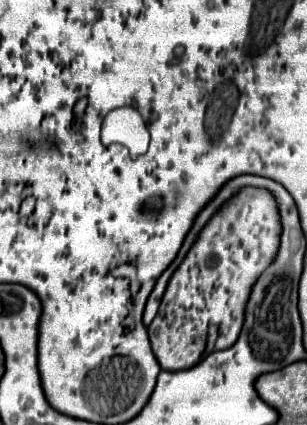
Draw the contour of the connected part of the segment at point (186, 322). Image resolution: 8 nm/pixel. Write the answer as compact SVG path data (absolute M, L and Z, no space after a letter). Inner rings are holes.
M242 187L208 219L208 223L198 233L194 245L190 247L188 255L170 277L158 315L148 327L150 343L162 369L180 371L196 365L204 357L204 349L208 343L208 327L212 323L218 325L220 333L216 339L216 349L228 349L236 343L244 325L244 311L252 287L258 281L258 277L270 267L272 259L276 259L276 253L280 249L280 235L282 223L276 197L272 191L260 187Z

